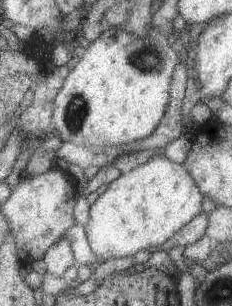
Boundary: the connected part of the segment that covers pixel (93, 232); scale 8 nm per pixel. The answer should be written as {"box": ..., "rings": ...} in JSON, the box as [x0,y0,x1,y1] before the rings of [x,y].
{"box":[84,154,204,261],"rings":[[[155,154],[146,163],[122,173],[101,190],[100,196],[91,204],[89,221],[84,226],[89,246],[104,261],[134,256],[139,250],[161,249],[170,237],[202,212],[204,197],[183,164],[174,163],[166,157],[160,158]]]}

